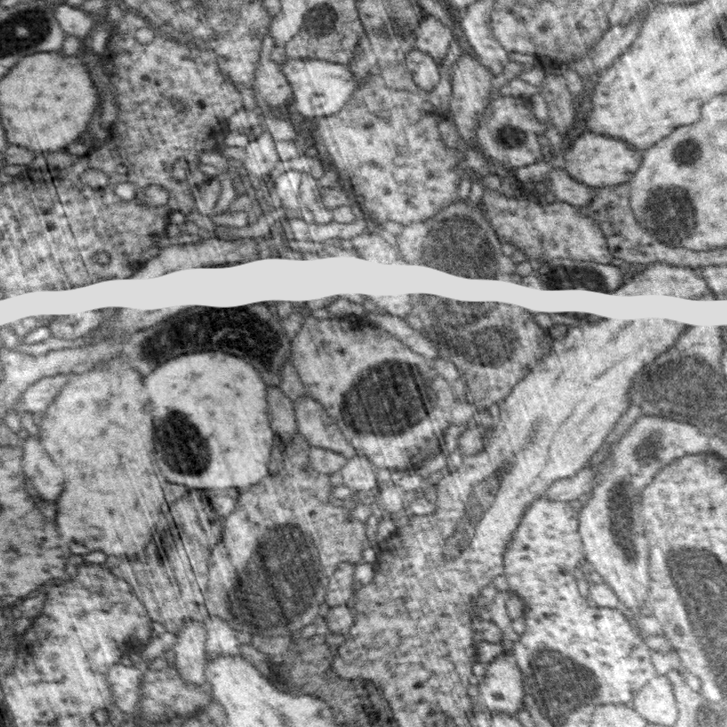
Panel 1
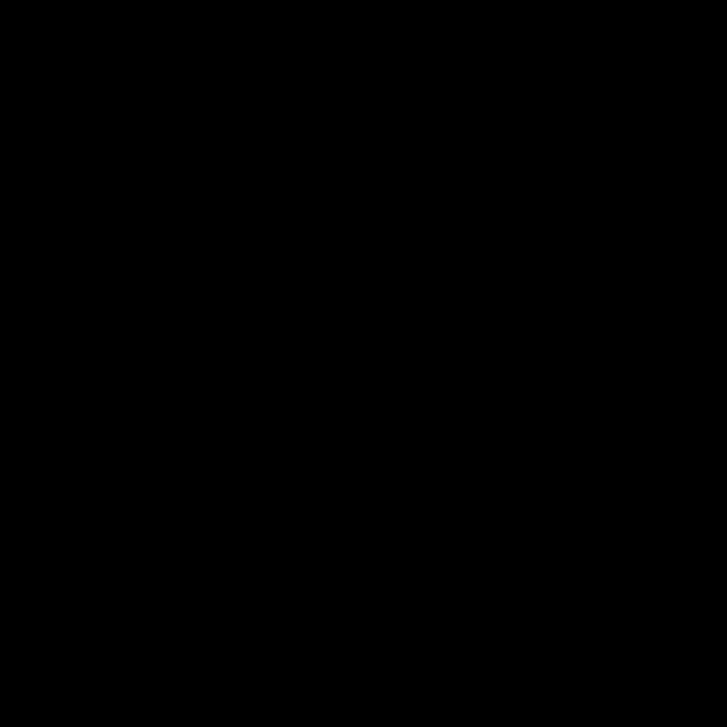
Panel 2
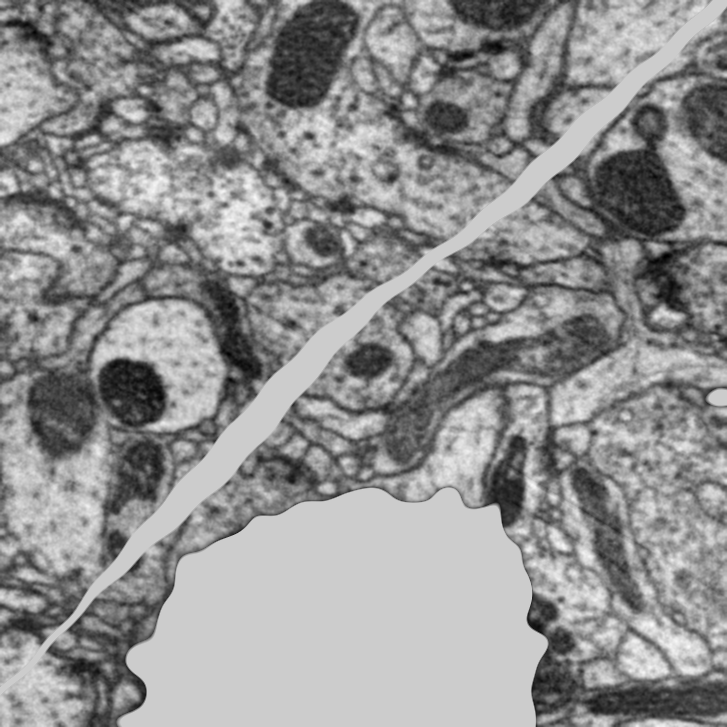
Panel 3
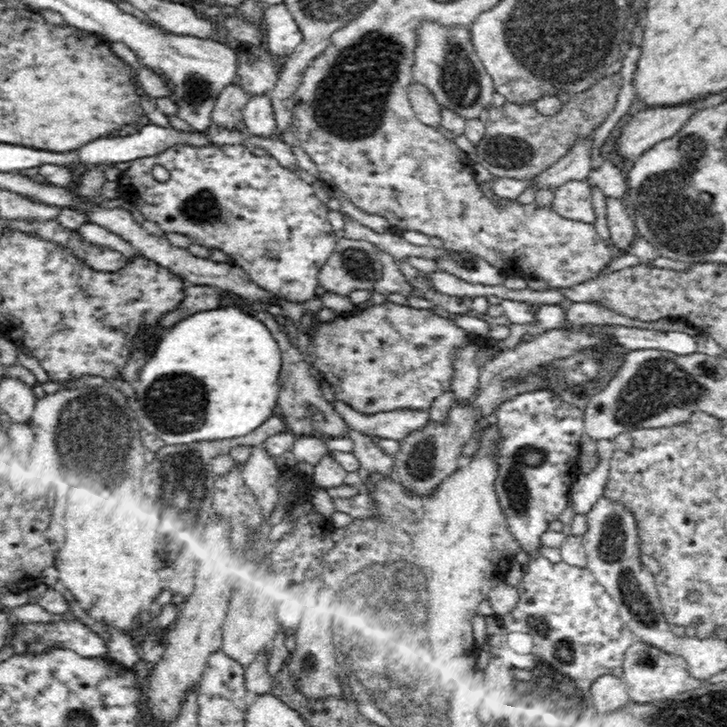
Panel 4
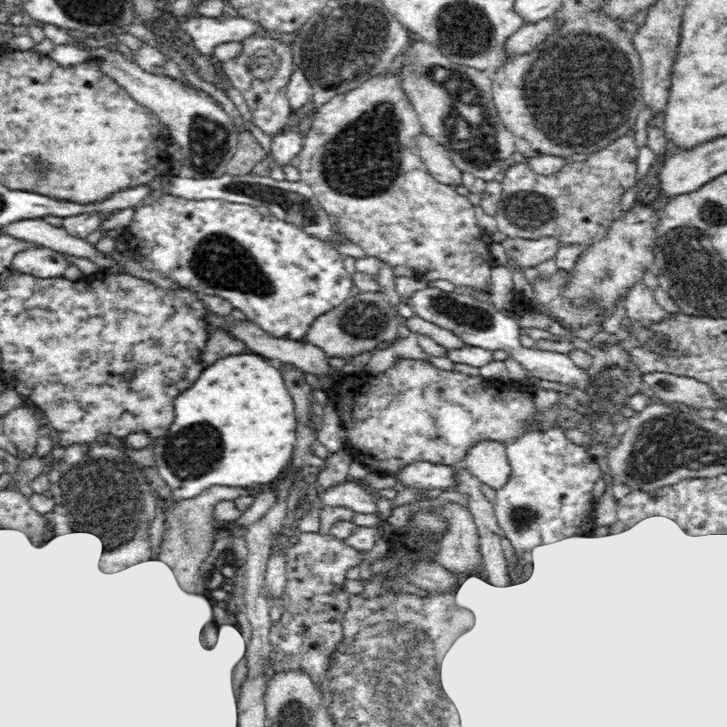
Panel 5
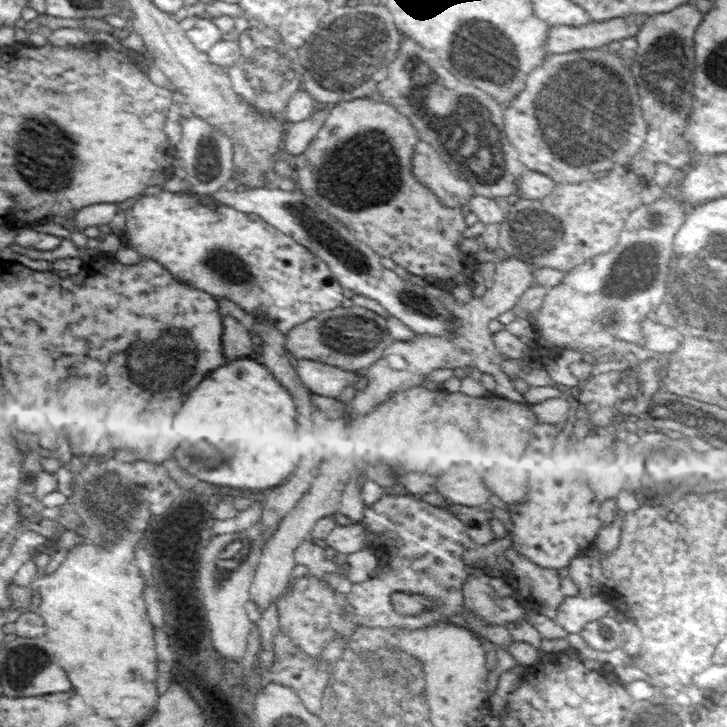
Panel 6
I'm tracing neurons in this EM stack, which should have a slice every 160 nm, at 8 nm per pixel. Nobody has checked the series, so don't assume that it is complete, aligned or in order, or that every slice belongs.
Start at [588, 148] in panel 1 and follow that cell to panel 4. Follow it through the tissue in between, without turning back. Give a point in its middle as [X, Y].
[648, 126]

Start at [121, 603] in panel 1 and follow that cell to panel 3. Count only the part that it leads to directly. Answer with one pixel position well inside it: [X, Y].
[22, 710]

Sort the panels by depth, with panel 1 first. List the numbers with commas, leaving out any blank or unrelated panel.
1, 3, 4, 5, 6

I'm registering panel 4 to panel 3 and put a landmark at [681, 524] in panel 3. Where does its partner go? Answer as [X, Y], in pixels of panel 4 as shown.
[700, 547]

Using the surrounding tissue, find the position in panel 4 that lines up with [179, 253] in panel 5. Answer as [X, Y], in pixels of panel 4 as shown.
[164, 200]

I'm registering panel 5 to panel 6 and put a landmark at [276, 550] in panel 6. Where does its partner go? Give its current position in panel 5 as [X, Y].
[271, 542]

